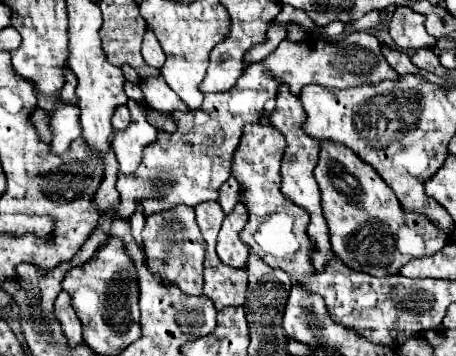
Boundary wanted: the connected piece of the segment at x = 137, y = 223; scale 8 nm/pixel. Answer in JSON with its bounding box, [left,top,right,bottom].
[130,203,144,241]

